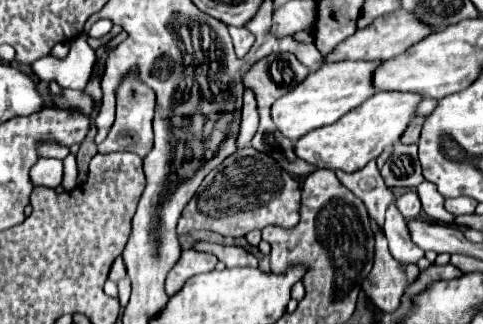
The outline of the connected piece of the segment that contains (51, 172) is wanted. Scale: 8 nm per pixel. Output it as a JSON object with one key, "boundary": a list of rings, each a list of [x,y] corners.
{"boundary":[[[41,160],[37,162],[31,172],[31,184],[33,186],[47,186],[47,188],[57,188],[61,184],[61,176],[63,176],[63,170],[61,166],[57,166],[55,162],[49,162],[49,160]]]}

